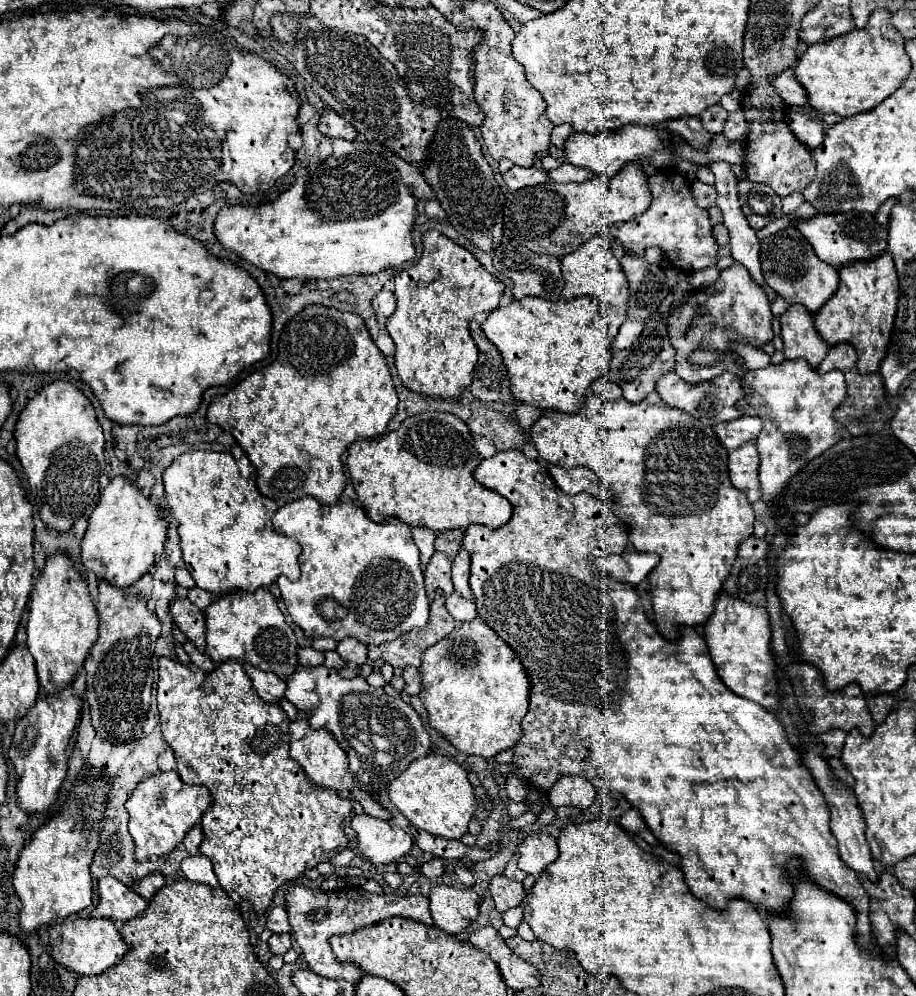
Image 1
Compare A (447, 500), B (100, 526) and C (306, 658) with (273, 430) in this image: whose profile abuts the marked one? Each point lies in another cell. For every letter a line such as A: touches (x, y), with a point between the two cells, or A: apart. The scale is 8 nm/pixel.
A: touches (363, 438)
B: apart
C: apart

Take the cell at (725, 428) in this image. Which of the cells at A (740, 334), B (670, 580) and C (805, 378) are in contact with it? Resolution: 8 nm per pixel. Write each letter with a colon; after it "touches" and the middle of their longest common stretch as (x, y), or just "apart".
A: apart
B: touches (719, 439)
C: touches (760, 422)

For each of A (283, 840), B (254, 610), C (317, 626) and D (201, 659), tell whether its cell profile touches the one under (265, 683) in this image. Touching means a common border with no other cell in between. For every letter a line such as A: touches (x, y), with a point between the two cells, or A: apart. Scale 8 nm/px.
A: touches (255, 689)
B: touches (265, 671)
C: apart
D: apart

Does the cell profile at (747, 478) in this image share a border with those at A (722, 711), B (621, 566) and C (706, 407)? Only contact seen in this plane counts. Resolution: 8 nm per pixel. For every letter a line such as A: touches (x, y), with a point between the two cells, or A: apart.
A: apart
B: apart
C: apart

